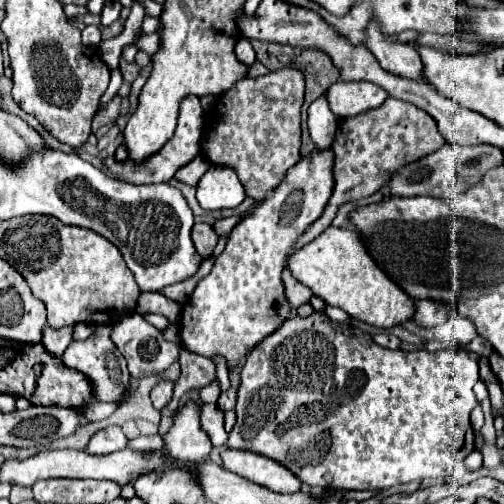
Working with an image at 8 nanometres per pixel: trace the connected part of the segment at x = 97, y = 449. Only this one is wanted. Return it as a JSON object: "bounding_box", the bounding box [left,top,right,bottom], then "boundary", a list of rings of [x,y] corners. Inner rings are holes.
{"bounding_box":[85,426,127,454],"boundary":[[[105,426],[103,430],[97,430],[85,448],[89,454],[111,454],[117,450],[123,450],[127,446],[127,438],[121,432],[121,426]]]}

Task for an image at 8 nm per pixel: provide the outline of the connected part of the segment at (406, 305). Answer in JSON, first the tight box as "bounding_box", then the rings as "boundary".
{"bounding_box":[289,226,415,328],"boundary":[[[329,226],[313,242],[289,256],[289,268],[293,276],[309,286],[325,304],[337,306],[365,324],[391,328],[411,320],[415,314],[415,300],[405,296],[405,292],[401,292],[401,288],[389,280],[389,276],[369,256],[361,234],[353,228]]]}

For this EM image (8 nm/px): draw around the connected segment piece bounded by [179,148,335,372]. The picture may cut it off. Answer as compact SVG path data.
M315 150L311 156L305 156L299 164L295 164L285 180L271 192L267 200L263 200L251 216L245 216L229 236L225 250L217 256L213 270L199 280L191 298L183 306L183 314L179 320L181 326L181 344L199 356L213 358L223 356L227 360L227 370L241 368L245 364L247 354L269 334L273 334L291 314L289 302L283 298L285 290L281 284L281 272L285 266L285 258L289 250L295 246L297 238L321 216L327 200L333 192L333 152Z

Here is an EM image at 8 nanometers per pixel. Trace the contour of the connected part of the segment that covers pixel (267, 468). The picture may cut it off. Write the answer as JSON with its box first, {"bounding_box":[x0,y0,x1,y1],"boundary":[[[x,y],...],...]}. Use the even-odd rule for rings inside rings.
{"bounding_box":[223,450,303,494],"boundary":[[[225,450],[223,454],[223,466],[233,472],[243,476],[245,480],[265,486],[271,492],[279,494],[293,494],[303,488],[301,480],[293,476],[285,466],[277,464],[271,458],[259,456],[255,452],[245,452],[245,450]]]}

